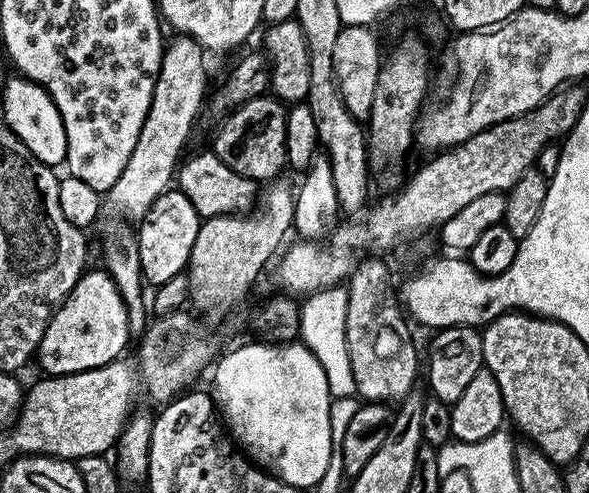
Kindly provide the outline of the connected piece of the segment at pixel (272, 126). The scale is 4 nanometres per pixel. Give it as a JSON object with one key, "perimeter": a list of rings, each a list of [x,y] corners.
{"perimeter":[[[262,96],[247,100],[243,105],[230,110],[216,127],[212,153],[223,160],[239,176],[252,178],[258,184],[276,179],[281,169],[286,169],[285,160],[285,111],[286,103],[276,96]]]}

